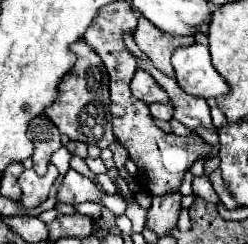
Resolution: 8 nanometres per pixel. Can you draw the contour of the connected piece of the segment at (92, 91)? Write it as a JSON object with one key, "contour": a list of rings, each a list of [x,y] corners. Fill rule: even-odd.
{"contour":[[[78,41],[70,49],[76,53],[76,63],[62,81],[60,97],[46,109],[46,115],[54,121],[60,133],[68,135],[74,141],[82,141],[86,145],[98,145],[100,149],[108,147],[114,141],[112,125],[110,125],[110,93],[108,93],[108,73],[102,65],[102,59],[84,43]]]}

